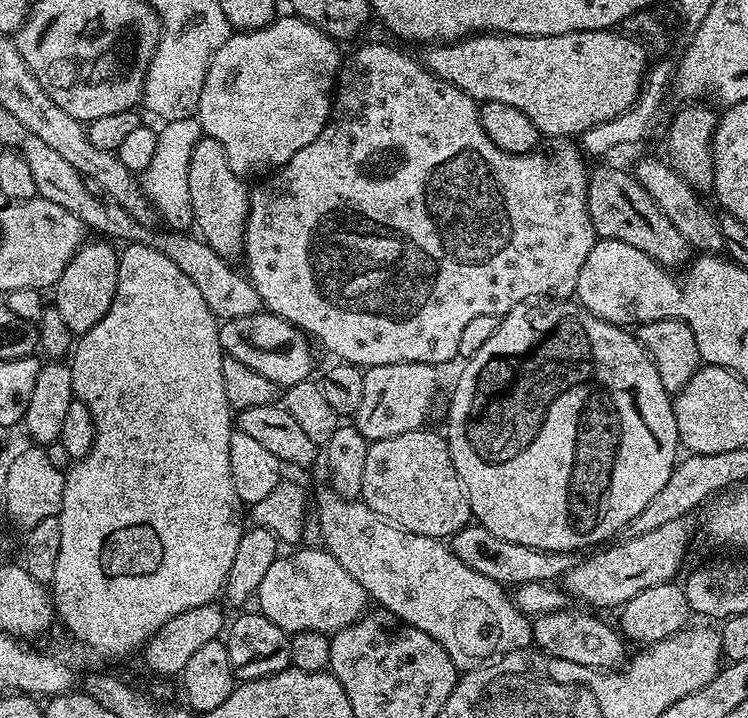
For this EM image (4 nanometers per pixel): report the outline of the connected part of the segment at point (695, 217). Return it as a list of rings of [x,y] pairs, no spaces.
[[[648,156],[645,160],[637,162],[636,168],[634,167],[634,175],[638,183],[646,190],[646,194],[650,194],[650,198],[654,198],[654,202],[658,202],[662,214],[666,214],[666,218],[670,218],[670,222],[674,222],[678,234],[682,234],[682,238],[686,238],[689,249],[700,254],[720,254],[725,251],[717,213],[712,213],[704,205],[705,197],[701,193],[695,192],[673,170],[667,159],[655,160],[654,157]]]

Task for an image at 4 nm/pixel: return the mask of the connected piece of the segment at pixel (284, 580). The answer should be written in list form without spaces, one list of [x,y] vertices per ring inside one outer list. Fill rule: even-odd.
[[[304,546],[297,552],[281,554],[276,557],[274,566],[266,570],[266,578],[262,578],[262,586],[255,594],[260,600],[258,611],[274,626],[283,632],[322,632],[331,634],[339,628],[350,626],[359,620],[370,608],[370,597],[346,569],[338,563],[338,558],[330,554],[323,546]]]

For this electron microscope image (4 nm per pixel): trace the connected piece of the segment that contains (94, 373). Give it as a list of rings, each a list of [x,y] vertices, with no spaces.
[[[128,244],[125,252],[119,253],[120,261],[118,262],[118,286],[114,294],[114,302],[110,306],[110,310],[106,310],[106,314],[92,327],[89,332],[83,333],[75,341],[74,351],[70,356],[70,367],[72,369],[72,395],[77,400],[86,405],[90,410],[90,414],[94,418],[94,426],[96,427],[96,437],[94,438],[94,446],[90,450],[90,454],[86,458],[75,461],[72,467],[67,469],[64,477],[64,493],[62,494],[62,502],[60,503],[59,518],[62,526],[62,546],[58,550],[58,566],[54,566],[54,578],[50,585],[50,595],[54,605],[55,615],[85,644],[88,648],[93,648],[100,656],[128,656],[131,652],[139,653],[147,644],[148,639],[156,633],[160,627],[166,622],[170,622],[170,618],[174,618],[174,614],[182,614],[182,610],[194,610],[203,604],[211,604],[223,593],[224,583],[230,574],[230,566],[234,562],[234,553],[238,551],[238,542],[245,534],[246,523],[240,517],[242,505],[238,494],[234,490],[234,478],[230,478],[230,438],[234,431],[234,412],[228,407],[228,399],[226,398],[226,386],[222,382],[222,362],[224,361],[224,349],[220,347],[220,329],[218,327],[217,317],[213,316],[212,311],[206,306],[206,298],[202,298],[198,286],[194,286],[194,282],[190,282],[190,278],[186,278],[186,274],[182,274],[182,270],[178,270],[178,266],[174,266],[174,262],[170,262],[170,258],[166,258],[166,254],[162,254],[157,248],[152,248],[148,244]]]

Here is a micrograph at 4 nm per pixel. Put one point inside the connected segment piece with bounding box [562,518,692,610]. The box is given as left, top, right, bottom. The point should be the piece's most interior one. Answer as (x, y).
(615, 573)

